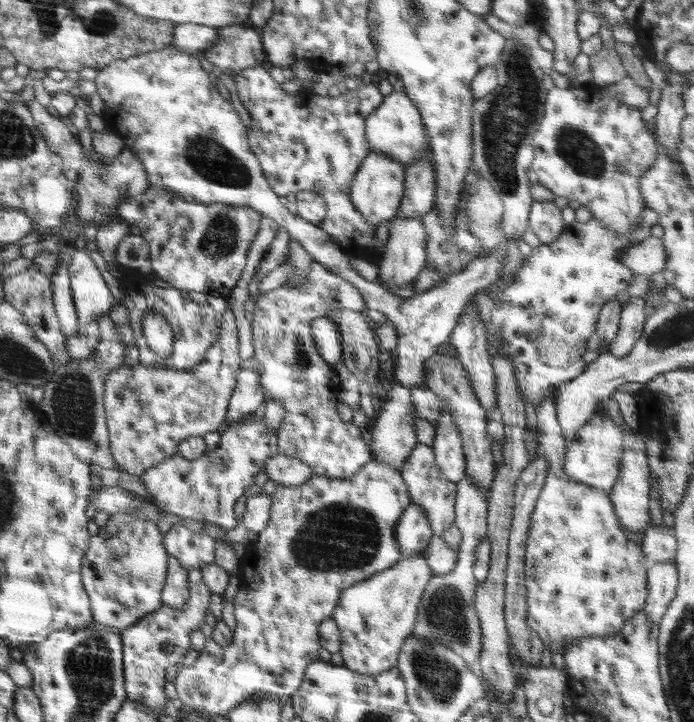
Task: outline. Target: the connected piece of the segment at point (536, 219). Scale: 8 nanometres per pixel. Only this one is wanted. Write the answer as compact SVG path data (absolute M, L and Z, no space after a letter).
M535 201L529 213L529 227L541 244L556 241L564 231L561 209L552 201Z

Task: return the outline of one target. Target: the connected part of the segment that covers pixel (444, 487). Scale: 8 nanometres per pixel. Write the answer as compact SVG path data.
M420 443L415 445L409 457L403 461L400 474L406 483L411 504L418 505L424 511L431 531L440 537L447 528L455 524L457 483L449 481L441 473L435 461L433 448Z

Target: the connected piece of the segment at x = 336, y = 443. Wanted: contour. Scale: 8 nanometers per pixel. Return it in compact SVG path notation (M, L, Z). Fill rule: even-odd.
M313 259L310 272L300 287L298 284L290 284L290 287L281 286L267 294L260 294L252 310L252 344L255 350L253 358L257 362L261 385L265 390L265 402L281 402L286 411L276 434L278 453L305 462L311 466L314 475L346 479L354 476L362 466L372 460L369 445L362 440L362 429L342 421L338 415L336 404L342 392L341 381L334 366L319 355L310 325L315 318L324 317L328 311L334 309L350 309L358 312L364 308L366 301L356 287Z

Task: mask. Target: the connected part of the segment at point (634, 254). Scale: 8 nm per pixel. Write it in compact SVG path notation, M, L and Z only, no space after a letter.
M648 238L637 245L632 245L620 256L619 261L632 272L644 274L648 278L666 268L665 246L660 238Z

